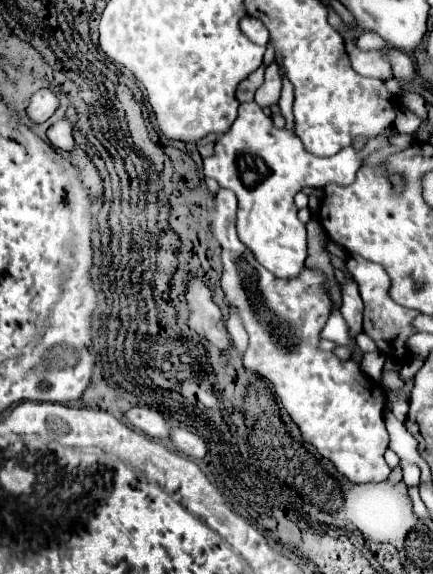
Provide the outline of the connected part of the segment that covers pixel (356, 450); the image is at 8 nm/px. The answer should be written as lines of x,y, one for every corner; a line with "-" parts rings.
220,189
218,195
216,195
216,207
214,207
214,219
212,219
214,237
218,239
218,243
220,243
220,247
222,247
222,277
220,277
220,287
222,287
222,291
224,291
226,305
236,309
236,313
238,313
240,319
242,319
242,325
244,325
244,329
246,329
246,333
248,333
248,349
246,349
246,353
244,353
244,365
246,365
248,369
260,373
264,379
268,379
268,381
274,385
276,395
280,397
282,405
284,405
286,411
290,413
292,421
300,427
304,439
306,439
308,443
312,443
322,457
330,459
330,461
336,465
336,469
338,469
348,481
352,481
352,483
370,483
370,481
380,483
380,481
386,481
388,475
390,475
390,471
392,471
392,469
386,465
386,461
384,461
384,451
388,449
388,433
386,433
386,427
384,427
386,391
382,389
382,385
380,385
378,381
372,381
370,377
366,377
366,375
360,371
360,365
356,365
352,359
340,361
332,351
322,351
322,349
318,347
318,343
320,343
320,331
324,329
324,325
326,325
326,321
328,321
328,317
330,317
330,311
332,311
332,307
334,307
334,303
332,303
332,299
330,299
330,295
328,295
328,277
326,277
322,271
318,271
318,269
308,269
308,267
302,269
302,273
298,275
298,279
278,279
278,277
274,277
268,269
264,269
264,267
254,259
252,251
238,239
238,235
236,235
236,209
238,209
236,195
234,195
232,191
228,191
228,189

